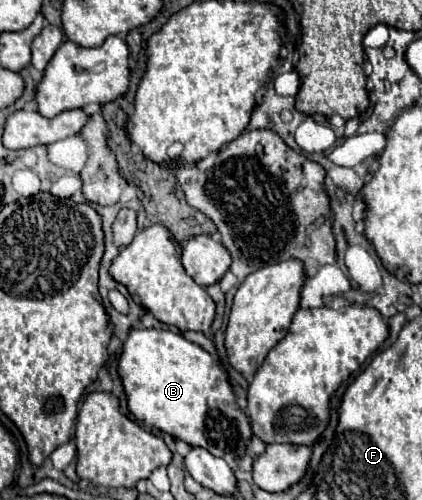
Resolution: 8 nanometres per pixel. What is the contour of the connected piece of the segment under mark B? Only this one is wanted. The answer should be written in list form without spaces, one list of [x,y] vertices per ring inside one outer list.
[[[132,328],[122,346],[118,374],[128,410],[146,428],[172,434],[190,446],[202,446],[220,458],[224,458],[224,452],[232,456],[246,452],[252,436],[250,422],[238,408],[222,366],[198,344],[170,330]]]

